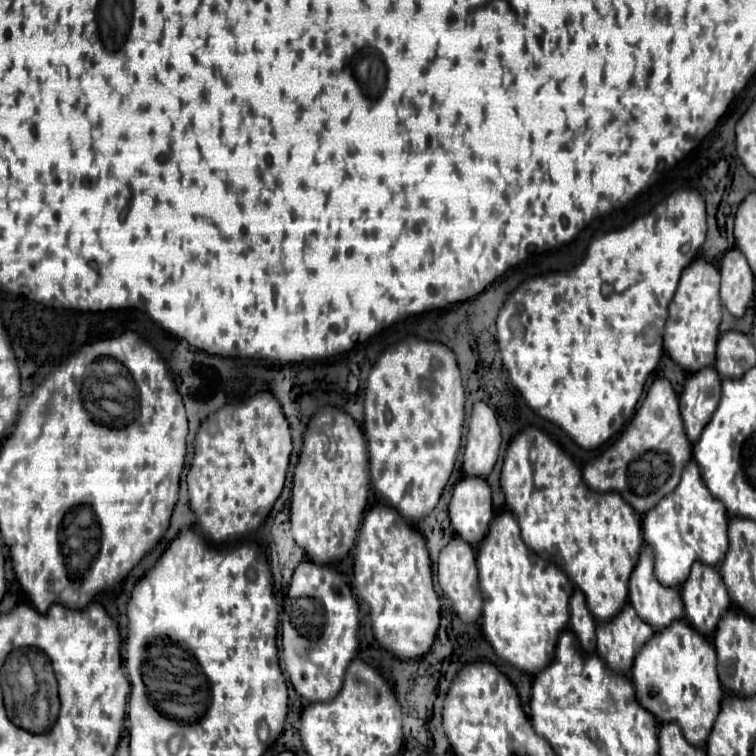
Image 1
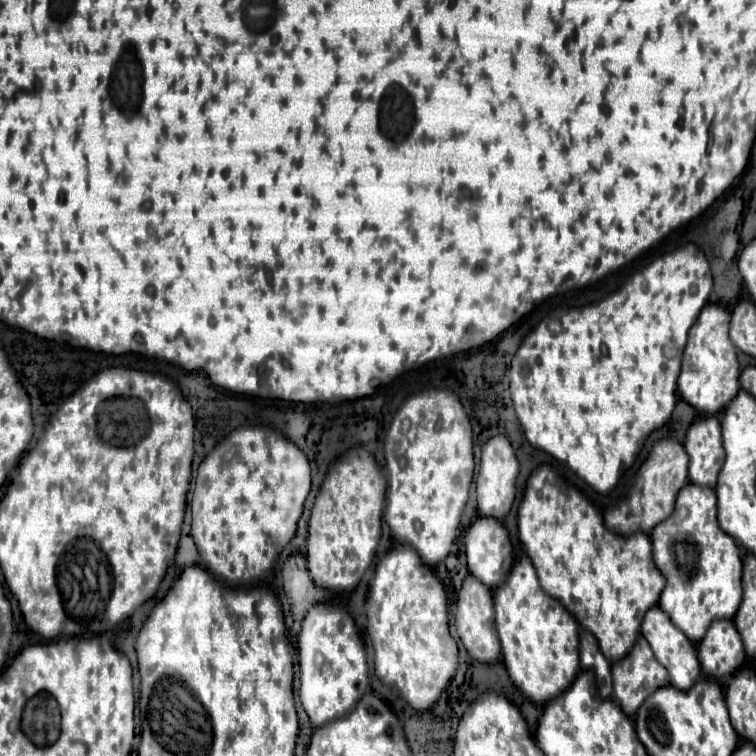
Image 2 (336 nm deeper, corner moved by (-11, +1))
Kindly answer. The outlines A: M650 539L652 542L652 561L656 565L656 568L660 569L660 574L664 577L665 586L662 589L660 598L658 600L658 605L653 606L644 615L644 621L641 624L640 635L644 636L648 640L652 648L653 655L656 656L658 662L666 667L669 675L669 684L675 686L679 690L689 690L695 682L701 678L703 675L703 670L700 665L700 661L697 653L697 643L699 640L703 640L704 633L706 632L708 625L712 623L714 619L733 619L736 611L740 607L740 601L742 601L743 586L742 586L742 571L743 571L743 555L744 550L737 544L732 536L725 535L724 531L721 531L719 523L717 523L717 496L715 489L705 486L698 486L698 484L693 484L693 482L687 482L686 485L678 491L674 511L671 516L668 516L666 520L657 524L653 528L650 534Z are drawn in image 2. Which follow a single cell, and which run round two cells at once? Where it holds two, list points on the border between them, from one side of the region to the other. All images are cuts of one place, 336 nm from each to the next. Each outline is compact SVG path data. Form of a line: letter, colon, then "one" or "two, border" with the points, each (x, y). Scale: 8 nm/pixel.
A: two, border (658, 604), (668, 618), (695, 644)

